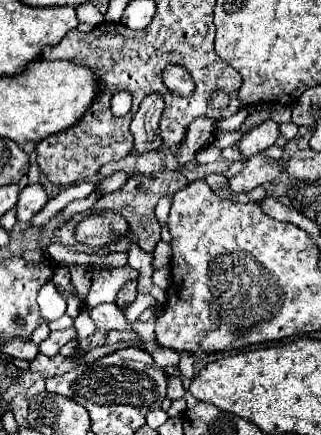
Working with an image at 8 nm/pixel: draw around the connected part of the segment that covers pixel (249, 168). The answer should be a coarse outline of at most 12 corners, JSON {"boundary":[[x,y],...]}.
{"boundary":[[262,152],[244,160],[244,170],[230,178],[228,192],[248,192],[282,174],[280,160]]}

